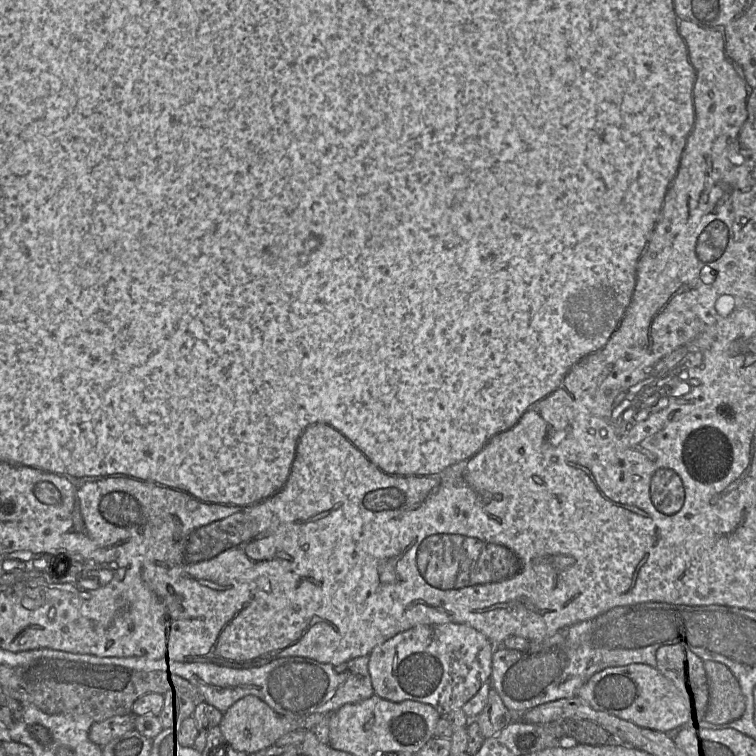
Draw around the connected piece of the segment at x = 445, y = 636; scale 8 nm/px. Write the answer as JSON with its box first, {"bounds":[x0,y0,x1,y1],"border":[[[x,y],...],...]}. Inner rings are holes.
{"bounds":[368,623,496,716],"border":[[[445,623],[439,625],[417,625],[404,632],[398,633],[384,643],[376,646],[369,654],[368,671],[371,677],[374,694],[392,702],[414,700],[433,706],[441,716],[460,709],[480,689],[481,685],[489,681],[492,672],[492,655],[496,646],[481,632],[466,624]]]}

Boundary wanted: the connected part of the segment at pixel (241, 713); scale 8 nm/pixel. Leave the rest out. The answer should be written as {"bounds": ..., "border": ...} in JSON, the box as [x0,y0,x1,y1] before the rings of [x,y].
{"bounds":[219,696,305,755],"border":[[[246,696],[235,702],[226,712],[219,725],[227,746],[248,755],[272,746],[281,736],[302,728],[305,719],[289,719],[275,712],[268,704],[257,696]]]}

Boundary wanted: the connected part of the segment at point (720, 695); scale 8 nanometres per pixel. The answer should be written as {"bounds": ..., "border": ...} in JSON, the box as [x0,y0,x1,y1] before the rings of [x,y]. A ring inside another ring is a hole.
{"bounds":[706,661,746,724],"border":[[[706,661],[708,679],[708,719],[726,724],[739,719],[746,708],[745,697],[732,671],[717,661]]]}

